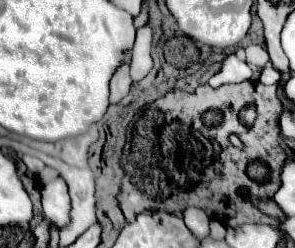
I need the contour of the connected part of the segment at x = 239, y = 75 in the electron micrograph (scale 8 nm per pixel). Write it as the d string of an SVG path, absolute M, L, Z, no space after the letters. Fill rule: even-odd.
M230 53L230 55L224 57L224 61L220 65L220 71L214 73L208 83L212 87L224 85L224 83L242 83L242 81L248 81L250 75L252 75L250 67L242 59L238 59L234 53Z

